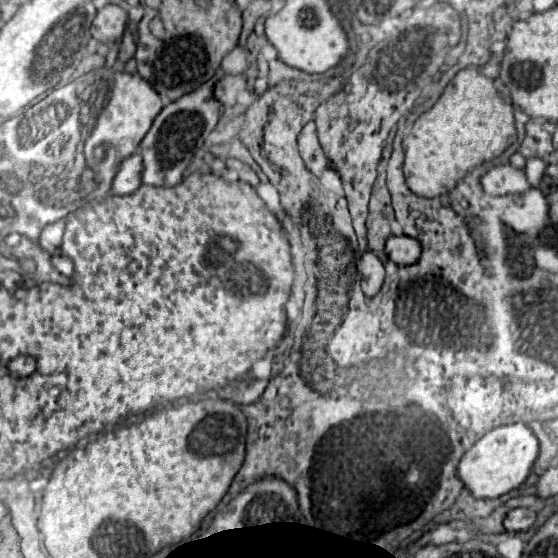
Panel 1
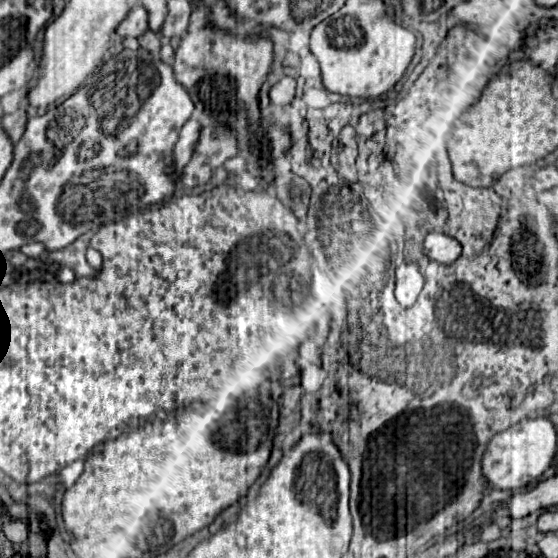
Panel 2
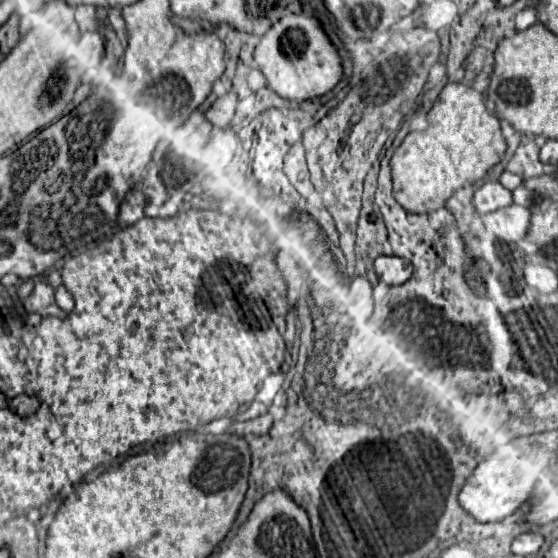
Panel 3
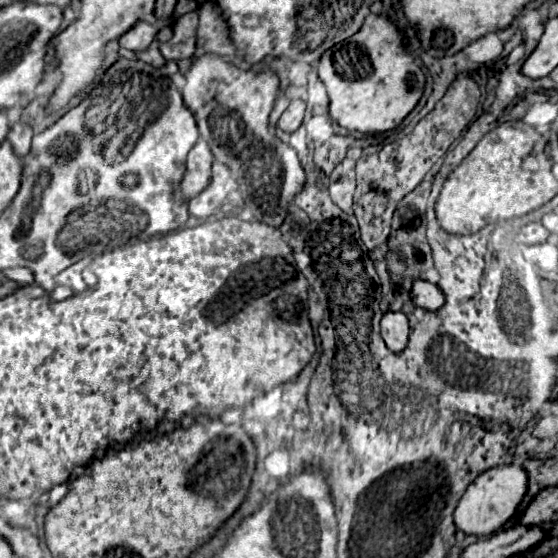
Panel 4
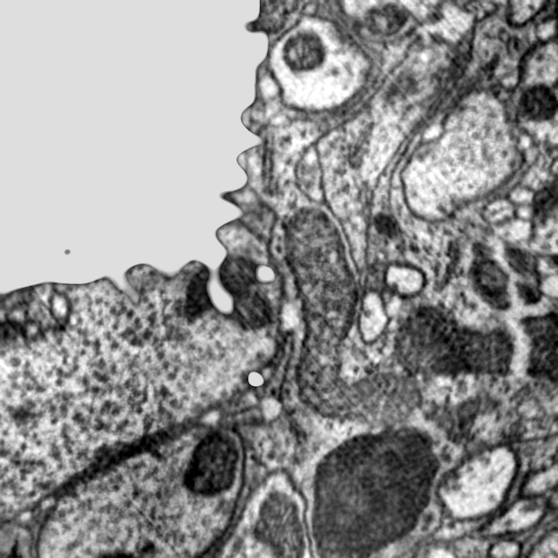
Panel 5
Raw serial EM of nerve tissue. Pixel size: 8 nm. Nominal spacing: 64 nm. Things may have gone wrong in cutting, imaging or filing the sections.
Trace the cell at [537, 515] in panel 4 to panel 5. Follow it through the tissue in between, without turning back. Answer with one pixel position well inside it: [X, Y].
[536, 485]

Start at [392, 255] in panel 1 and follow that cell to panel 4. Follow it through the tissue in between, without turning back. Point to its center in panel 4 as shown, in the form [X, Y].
[427, 295]

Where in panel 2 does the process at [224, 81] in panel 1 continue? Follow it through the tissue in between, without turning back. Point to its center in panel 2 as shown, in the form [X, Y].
[283, 92]

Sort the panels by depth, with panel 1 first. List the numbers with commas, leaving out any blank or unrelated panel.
1, 3, 5, 2, 4

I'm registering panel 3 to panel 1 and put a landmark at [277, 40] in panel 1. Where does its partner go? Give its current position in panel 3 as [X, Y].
[262, 62]

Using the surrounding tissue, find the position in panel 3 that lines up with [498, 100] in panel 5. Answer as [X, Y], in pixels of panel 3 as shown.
[478, 91]

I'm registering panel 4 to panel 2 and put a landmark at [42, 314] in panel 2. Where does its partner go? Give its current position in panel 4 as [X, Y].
[36, 328]

